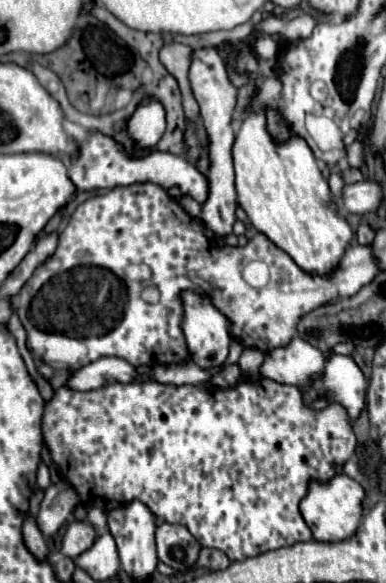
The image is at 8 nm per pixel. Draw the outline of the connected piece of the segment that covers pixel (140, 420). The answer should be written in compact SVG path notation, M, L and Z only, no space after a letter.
M245 379L245 383L241 381L239 385L235 385L233 389L225 389L225 391L201 391L195 385L163 385L163 383L155 383L155 381L145 381L145 383L107 383L99 389L93 391L73 391L67 387L61 387L55 391L51 403L47 403L45 407L45 415L43 415L43 439L45 445L49 447L49 453L53 457L53 461L57 463L61 475L65 481L69 481L75 491L79 493L79 499L83 505L97 505L103 509L113 509L117 505L125 505L133 499L139 499L141 503L145 503L153 515L171 521L171 523L179 523L185 525L189 529L189 533L203 545L203 547L213 547L223 551L229 561L243 561L249 557L257 557L265 551L271 549L279 549L285 545L295 545L299 541L311 541L311 531L307 529L303 517L299 517L299 501L303 499L303 493L307 493L307 481L311 477L315 477L317 481L327 481L327 477L331 477L331 473L335 473L335 467L341 465L343 461L347 461L349 457L353 457L355 453L355 433L351 431L351 419L349 413L343 405L339 403L331 403L327 409L323 411L315 411L303 405L301 393L297 387L293 385L281 385L275 383L271 379L263 381L255 381L255 379Z

